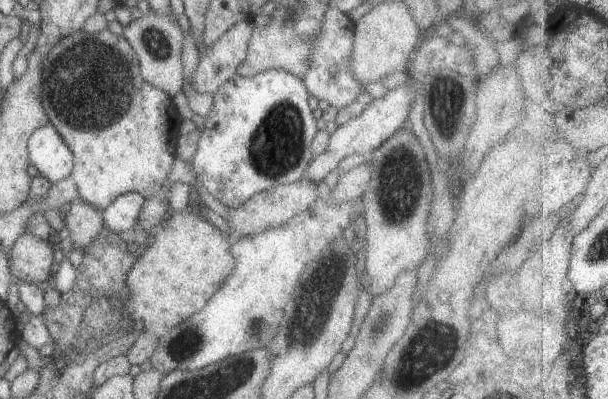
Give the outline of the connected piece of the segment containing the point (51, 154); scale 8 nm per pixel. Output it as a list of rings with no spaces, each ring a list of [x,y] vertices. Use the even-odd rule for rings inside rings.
[[[49,124],[40,126],[26,142],[28,162],[50,183],[69,177],[72,154],[58,132]]]

